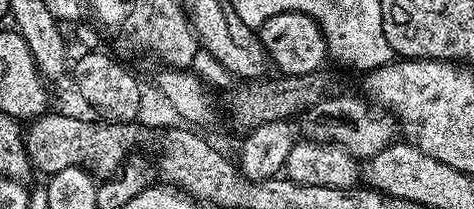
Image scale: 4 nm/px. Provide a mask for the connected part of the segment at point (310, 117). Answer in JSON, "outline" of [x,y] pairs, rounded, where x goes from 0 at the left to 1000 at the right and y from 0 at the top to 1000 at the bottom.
{"outline":[[[724,455],[667,493],[648,522],[635,565],[635,632],[652,670],[679,675],[688,694],[713,694],[751,761],[770,761],[793,742],[793,722],[810,722],[810,703],[819,703],[833,670],[833,565],[812,522],[802,522],[778,478],[757,464]]]}

